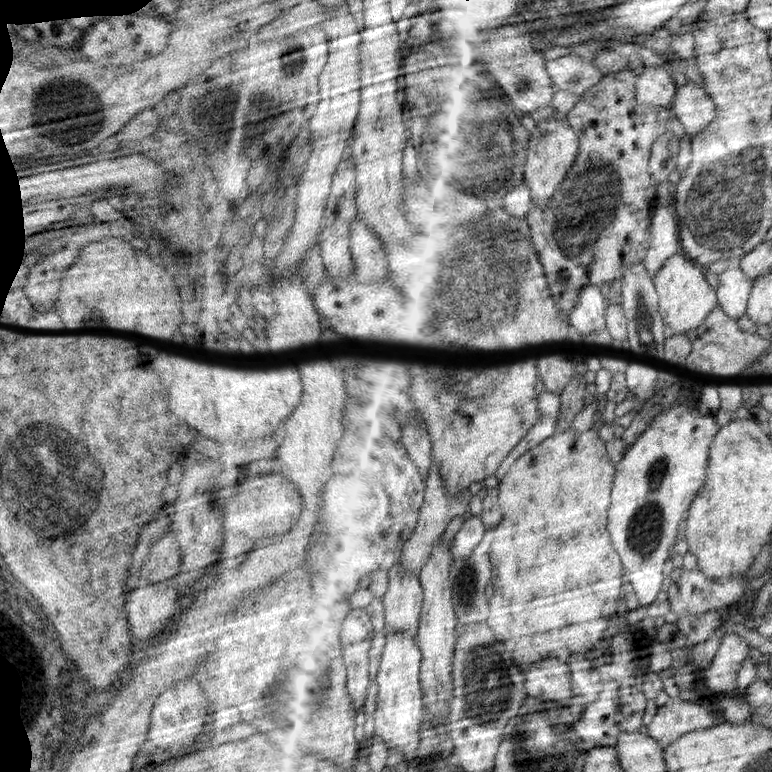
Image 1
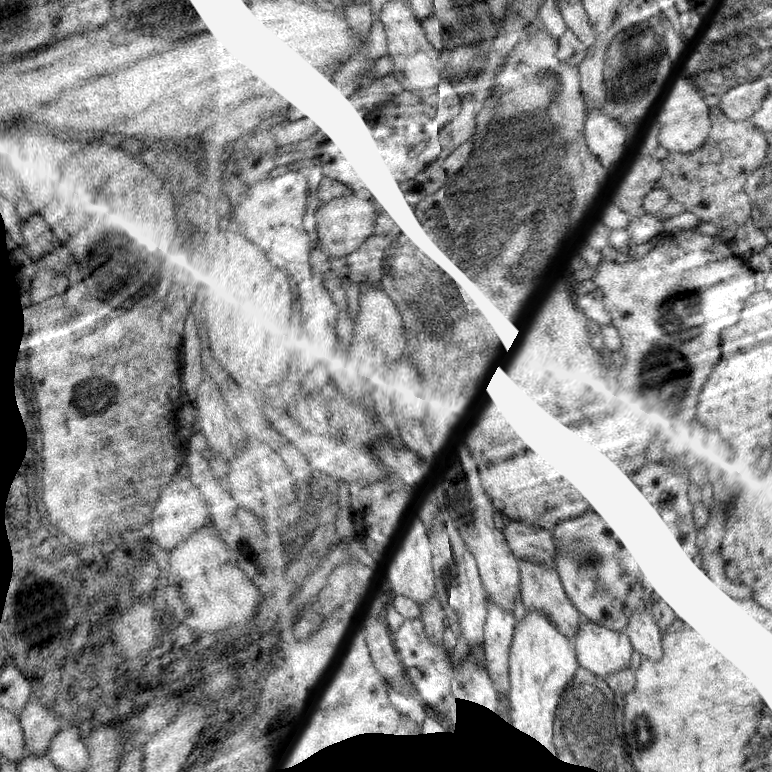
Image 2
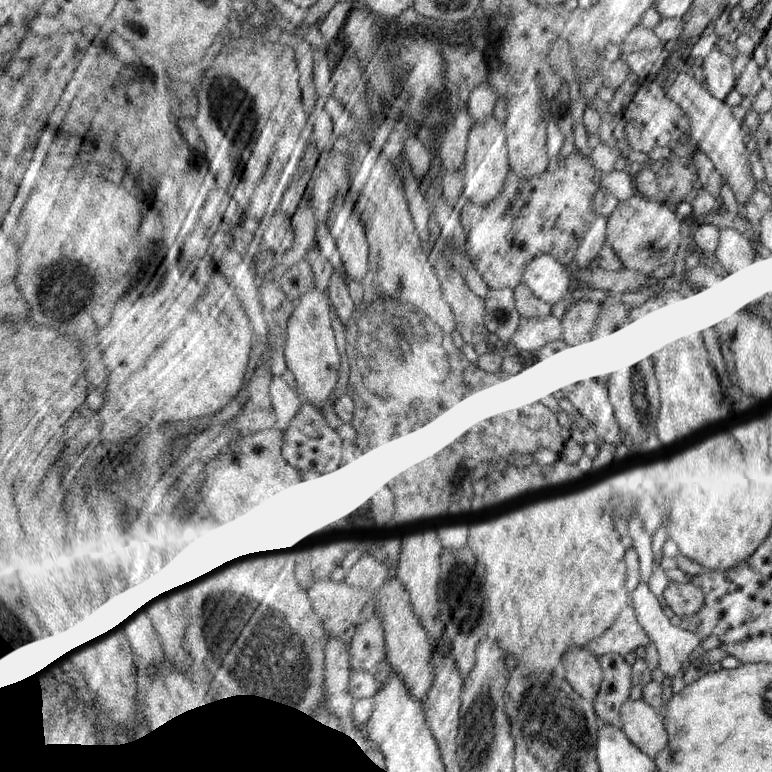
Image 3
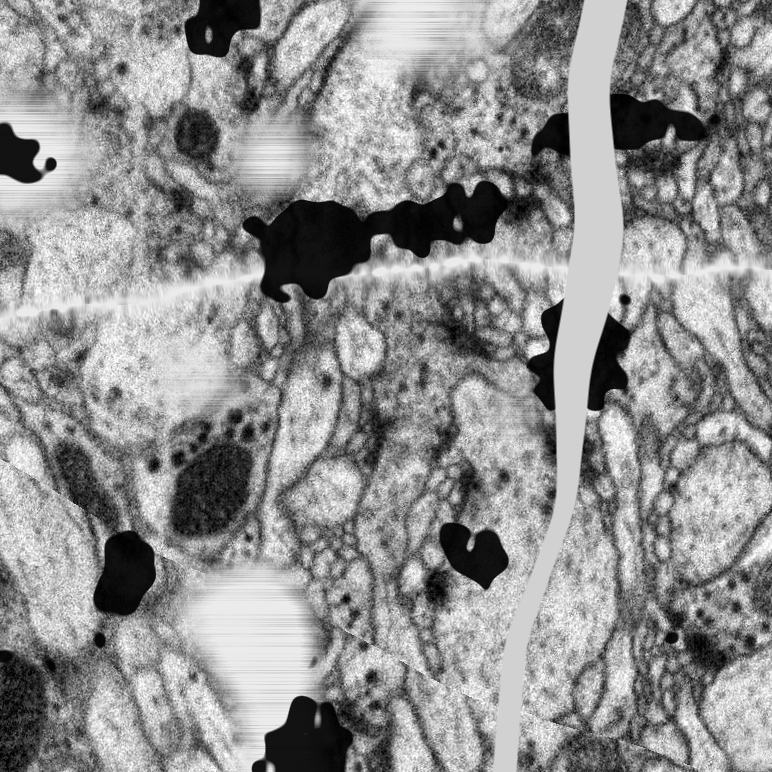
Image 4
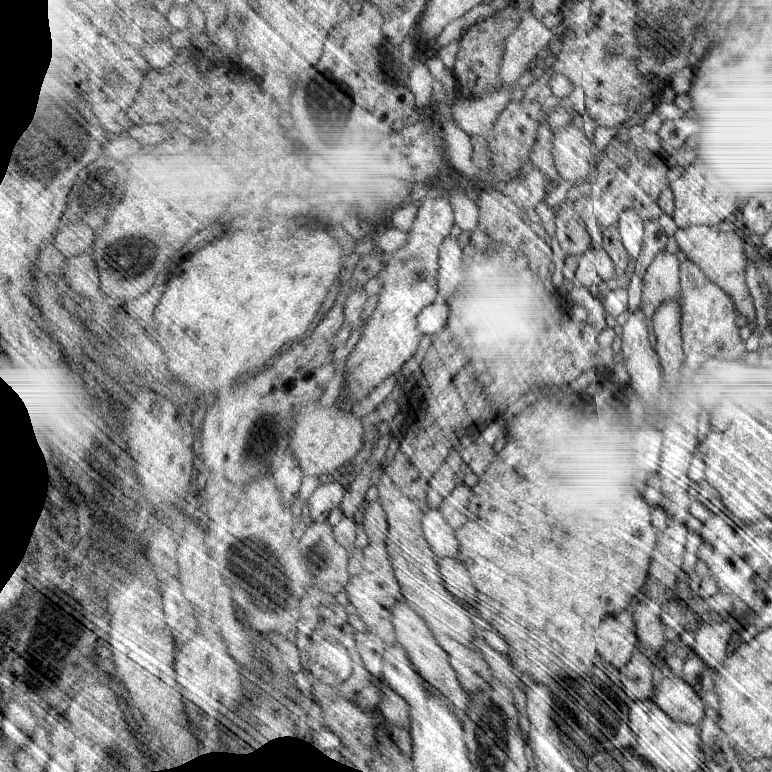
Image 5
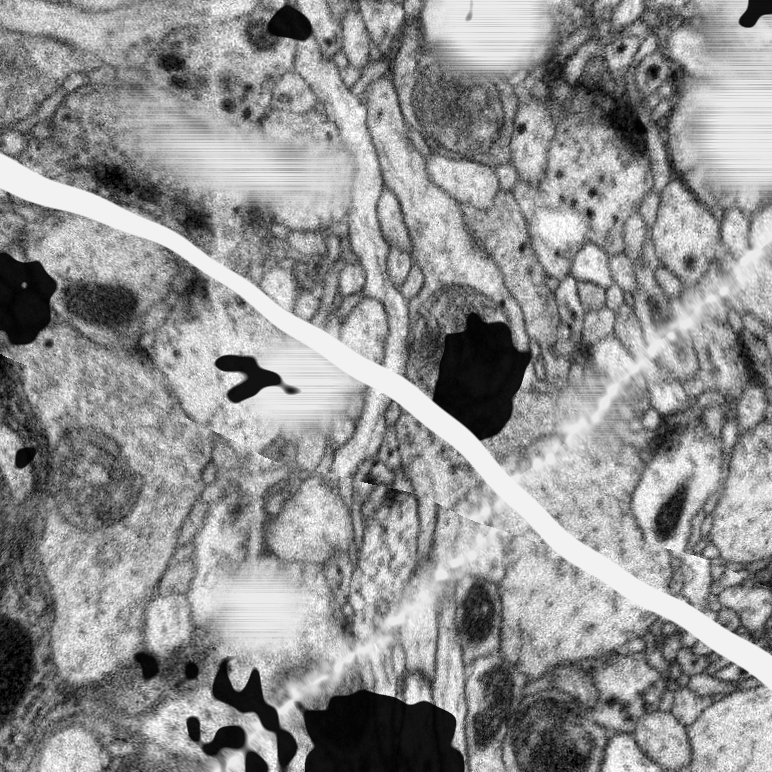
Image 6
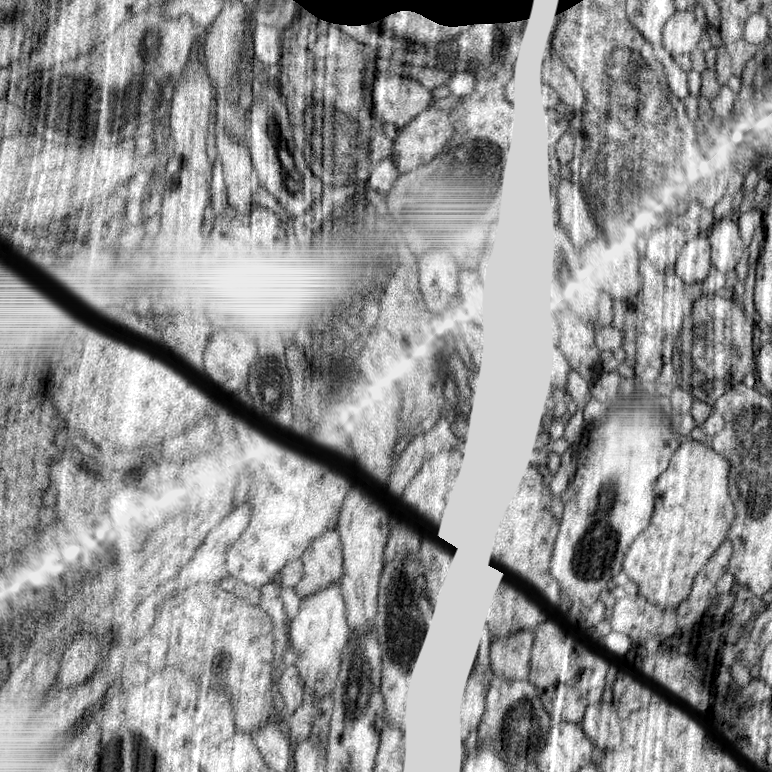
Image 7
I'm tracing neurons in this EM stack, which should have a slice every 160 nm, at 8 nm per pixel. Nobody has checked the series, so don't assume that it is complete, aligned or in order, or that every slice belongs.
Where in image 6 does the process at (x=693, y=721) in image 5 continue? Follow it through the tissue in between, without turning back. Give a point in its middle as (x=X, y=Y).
(x=663, y=736)

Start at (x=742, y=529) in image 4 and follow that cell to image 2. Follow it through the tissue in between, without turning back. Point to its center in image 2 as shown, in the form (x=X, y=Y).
(x=764, y=367)

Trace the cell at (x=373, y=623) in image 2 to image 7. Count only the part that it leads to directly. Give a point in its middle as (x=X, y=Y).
(x=271, y=742)

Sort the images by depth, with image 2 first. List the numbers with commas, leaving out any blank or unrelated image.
2, 7, 1, 6, 3, 5, 4

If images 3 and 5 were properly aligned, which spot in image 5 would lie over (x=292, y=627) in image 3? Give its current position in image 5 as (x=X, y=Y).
(x=295, y=557)

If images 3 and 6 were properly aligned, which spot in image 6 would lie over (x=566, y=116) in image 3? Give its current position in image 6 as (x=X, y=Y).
(x=609, y=123)

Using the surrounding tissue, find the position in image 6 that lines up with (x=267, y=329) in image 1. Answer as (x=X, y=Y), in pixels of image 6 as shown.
(x=291, y=254)

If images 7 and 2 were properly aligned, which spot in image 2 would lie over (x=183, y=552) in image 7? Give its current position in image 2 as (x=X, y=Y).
(x=320, y=536)

